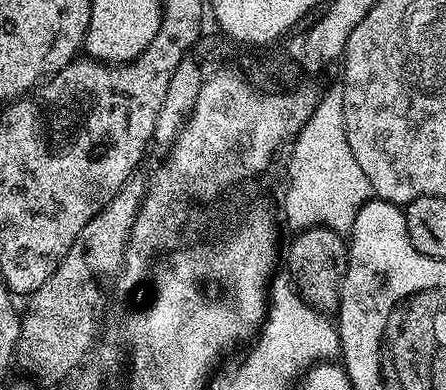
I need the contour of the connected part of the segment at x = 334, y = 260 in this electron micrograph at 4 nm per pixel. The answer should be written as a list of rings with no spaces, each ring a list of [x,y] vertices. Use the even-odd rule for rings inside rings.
[[[303,226],[301,230],[291,241],[290,252],[284,255],[284,259],[290,262],[289,274],[302,299],[312,309],[323,313],[337,312],[346,276],[346,262],[350,256],[347,240],[327,227]]]

